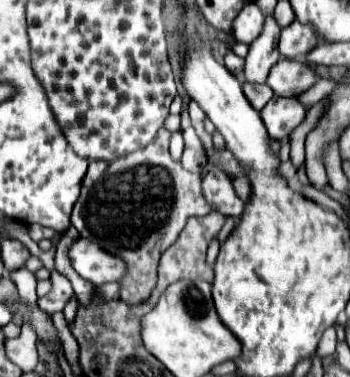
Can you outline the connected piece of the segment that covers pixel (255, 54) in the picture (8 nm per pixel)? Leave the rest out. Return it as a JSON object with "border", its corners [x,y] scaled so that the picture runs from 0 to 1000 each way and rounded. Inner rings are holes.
{"border":[[[763,45],[757,72],[746,98],[711,119],[711,146],[700,156],[700,183],[694,183],[694,220],[723,220],[746,225],[757,220],[774,178],[803,156],[791,141],[791,98],[797,98],[803,72],[780,56],[780,45]]]}

